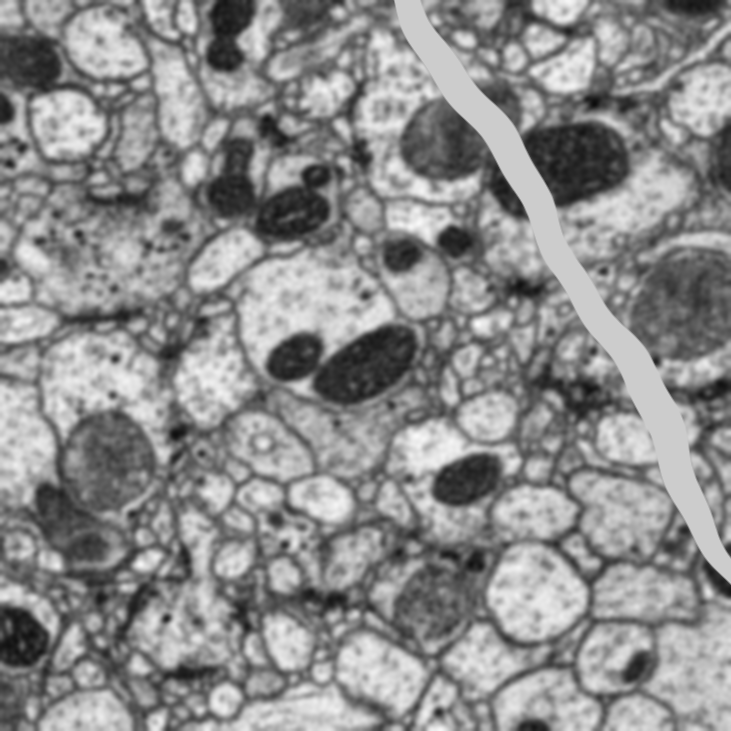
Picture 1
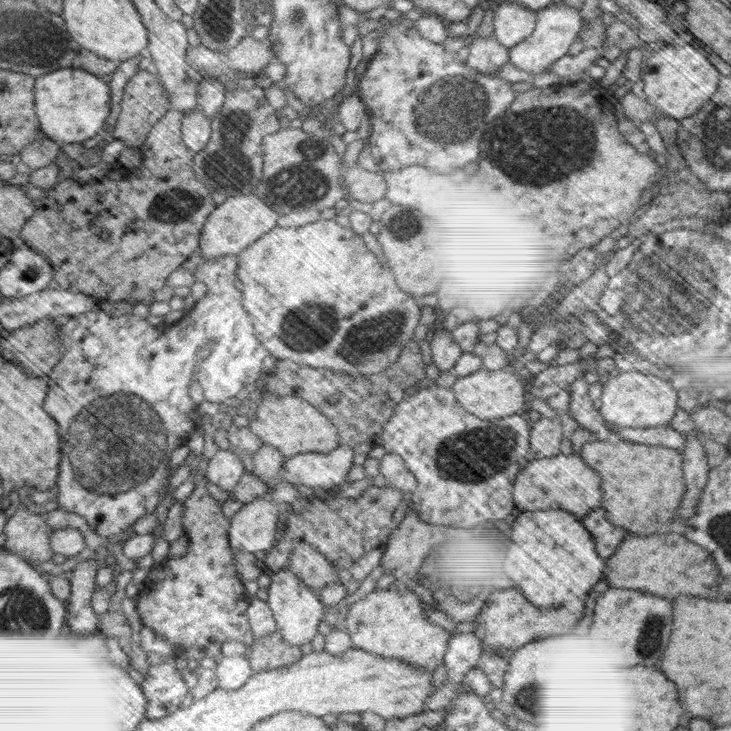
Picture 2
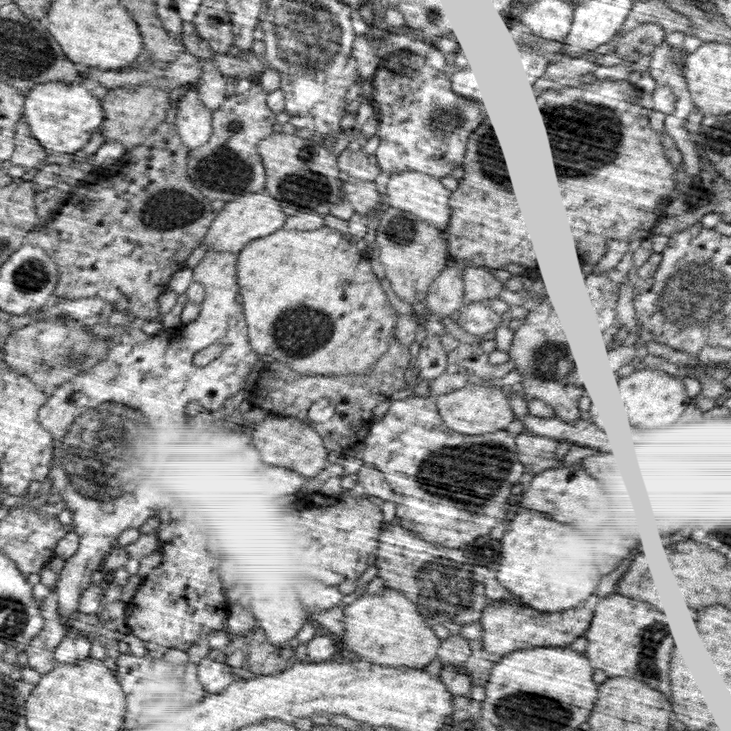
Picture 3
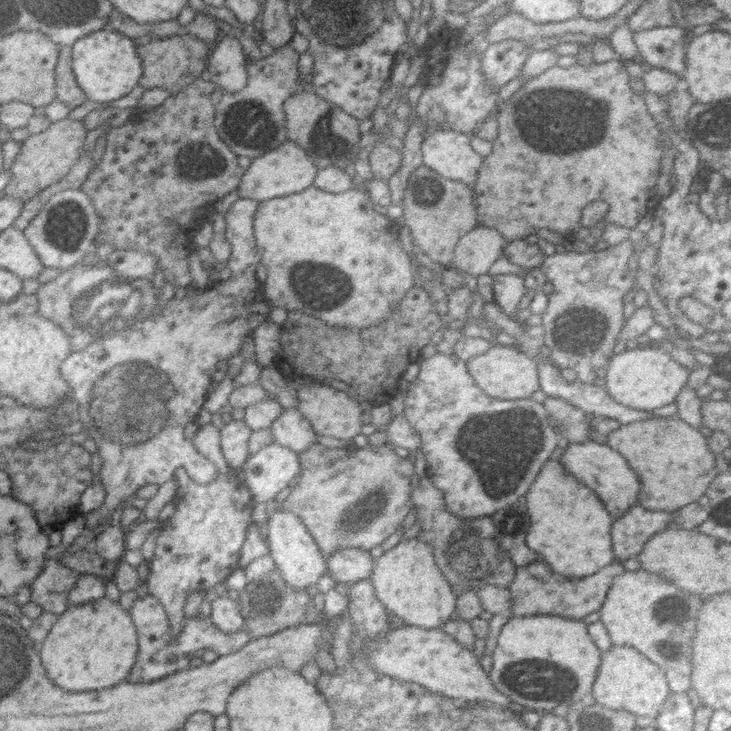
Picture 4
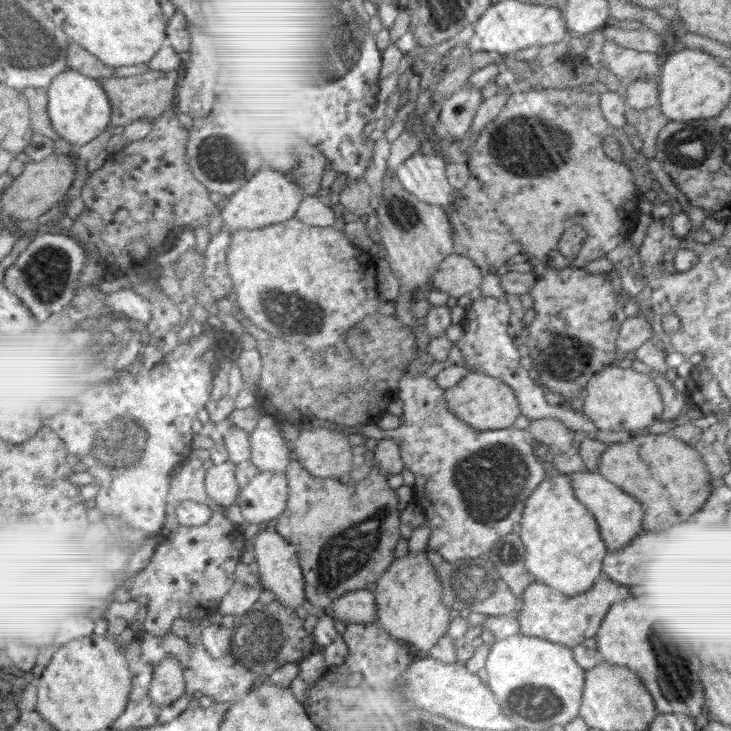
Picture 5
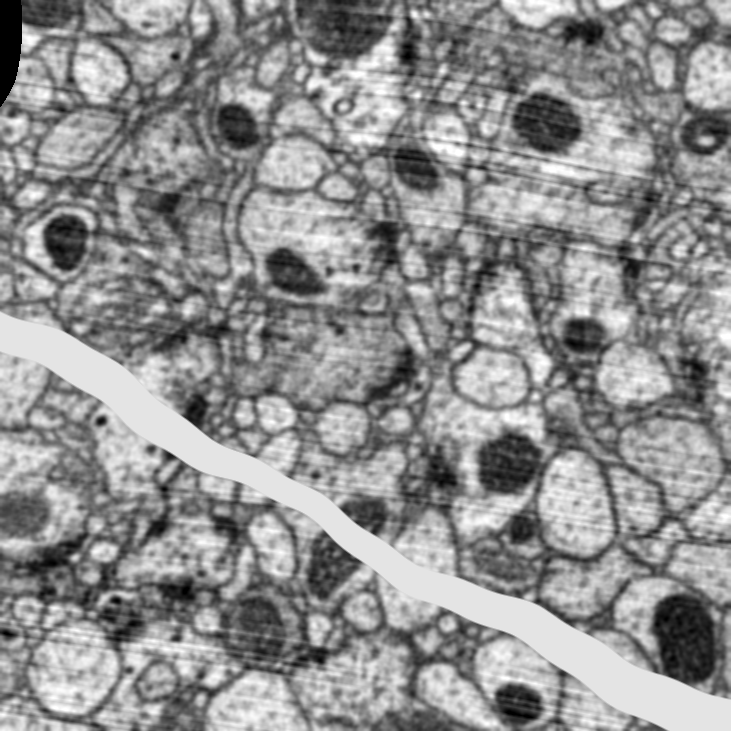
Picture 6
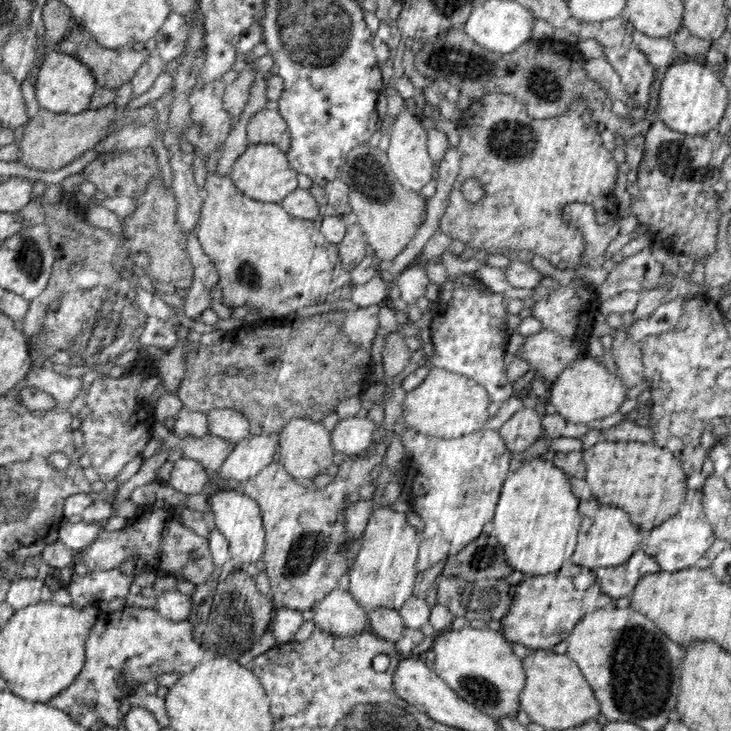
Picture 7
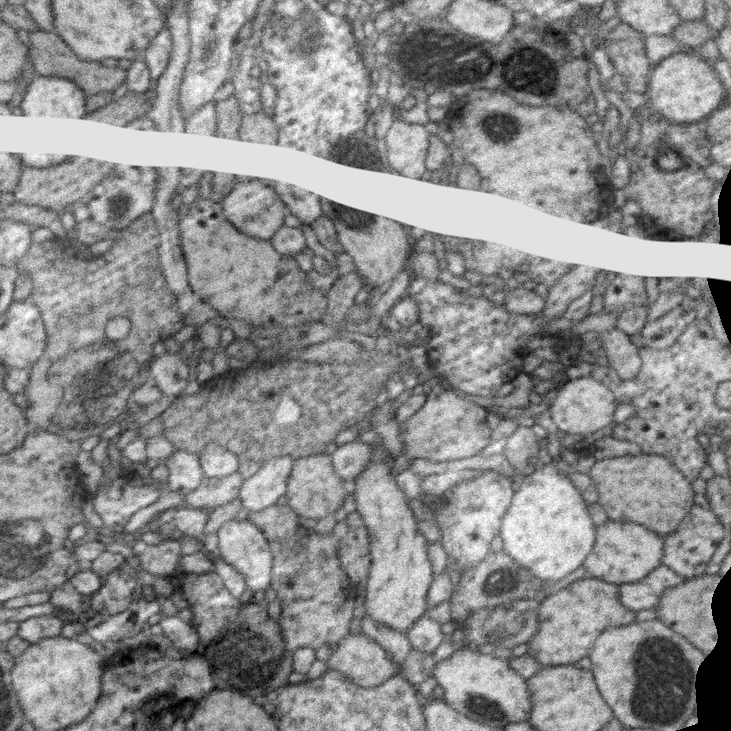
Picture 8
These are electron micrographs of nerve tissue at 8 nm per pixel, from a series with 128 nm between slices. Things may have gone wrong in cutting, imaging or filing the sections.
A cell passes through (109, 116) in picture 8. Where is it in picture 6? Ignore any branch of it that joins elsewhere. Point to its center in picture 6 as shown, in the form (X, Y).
(71, 143)

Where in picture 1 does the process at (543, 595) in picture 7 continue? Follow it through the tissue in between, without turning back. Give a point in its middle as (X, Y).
(479, 661)

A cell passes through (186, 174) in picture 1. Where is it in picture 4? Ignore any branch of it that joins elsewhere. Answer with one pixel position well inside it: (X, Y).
(227, 64)

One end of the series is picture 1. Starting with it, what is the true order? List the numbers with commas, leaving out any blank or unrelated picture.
1, 2, 3, 4, 5, 6, 7, 8

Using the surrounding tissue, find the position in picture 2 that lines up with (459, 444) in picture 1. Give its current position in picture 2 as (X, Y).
(464, 421)

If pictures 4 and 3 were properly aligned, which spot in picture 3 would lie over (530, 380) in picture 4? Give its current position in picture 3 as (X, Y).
(496, 415)

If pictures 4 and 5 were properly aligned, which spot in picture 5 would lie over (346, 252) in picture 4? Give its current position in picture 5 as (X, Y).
(329, 286)

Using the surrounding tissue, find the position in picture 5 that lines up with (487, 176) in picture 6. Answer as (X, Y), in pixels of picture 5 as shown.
(462, 204)

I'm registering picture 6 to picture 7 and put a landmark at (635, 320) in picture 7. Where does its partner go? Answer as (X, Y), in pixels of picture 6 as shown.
(670, 293)

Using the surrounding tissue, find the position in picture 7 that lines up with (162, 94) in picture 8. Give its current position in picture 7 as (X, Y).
(171, 81)

